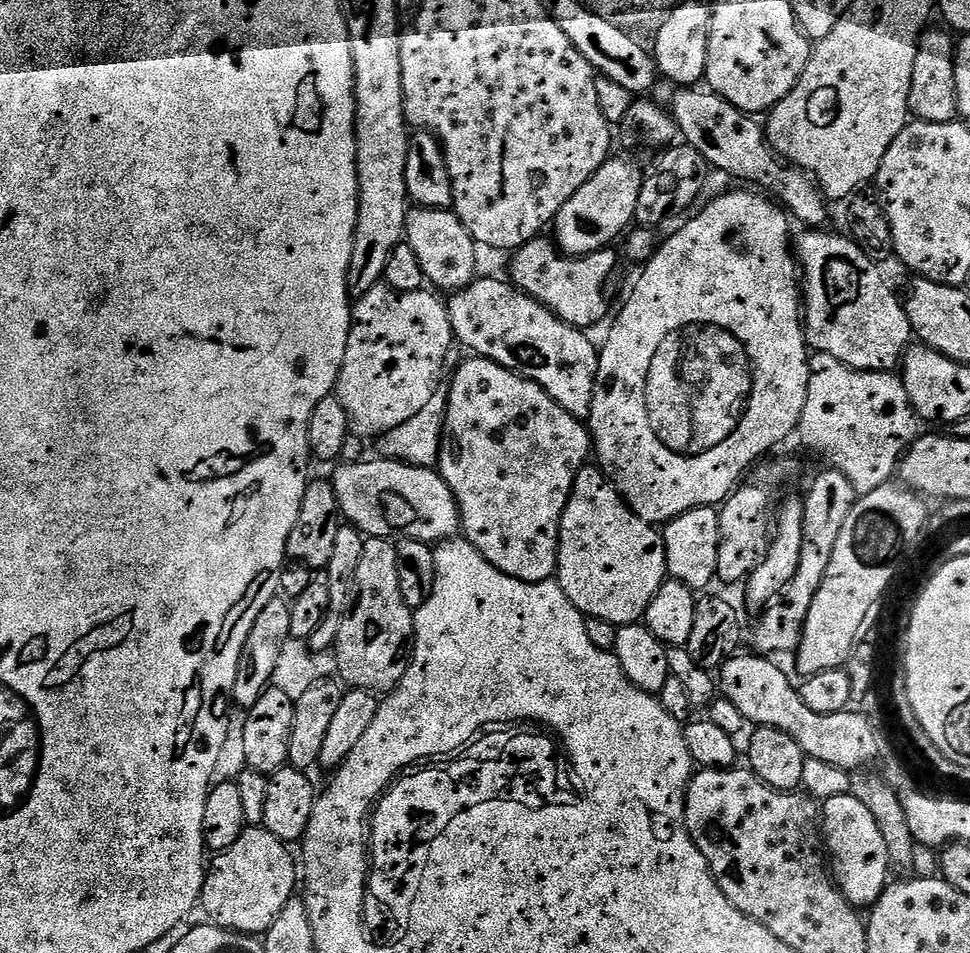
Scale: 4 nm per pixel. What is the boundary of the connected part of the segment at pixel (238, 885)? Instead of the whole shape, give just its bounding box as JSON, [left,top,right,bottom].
[200,826,298,934]

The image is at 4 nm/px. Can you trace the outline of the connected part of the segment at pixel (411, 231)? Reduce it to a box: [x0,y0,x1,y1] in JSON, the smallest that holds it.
[404,207,478,294]

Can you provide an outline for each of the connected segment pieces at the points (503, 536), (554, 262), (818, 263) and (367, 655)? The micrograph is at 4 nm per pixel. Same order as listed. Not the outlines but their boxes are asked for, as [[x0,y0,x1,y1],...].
[[438,356,593,582],[511,239,616,329],[794,230,914,372],[334,537,414,694]]

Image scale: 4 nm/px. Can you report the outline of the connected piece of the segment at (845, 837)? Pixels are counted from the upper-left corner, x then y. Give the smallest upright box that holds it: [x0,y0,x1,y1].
[822,795,890,906]

